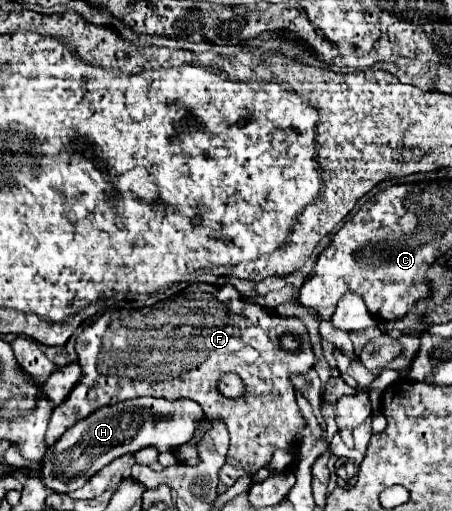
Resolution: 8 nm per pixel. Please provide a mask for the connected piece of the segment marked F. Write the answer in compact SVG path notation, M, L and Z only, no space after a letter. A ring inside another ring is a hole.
M237 291L233 293L233 301L229 301L229 305L217 301L213 295L199 295L197 299L189 299L189 297L167 299L167 301L163 301L163 307L103 313L91 325L83 327L83 331L77 337L75 349L79 355L79 365L83 367L83 383L79 383L75 387L75 391L71 391L71 395L61 403L61 407L59 405L55 407L49 429L47 429L47 437L45 437L47 447L51 443L55 443L55 439L59 439L59 435L63 435L63 431L67 431L67 427L71 427L71 423L87 417L91 411L95 411L107 403L113 403L115 399L121 401L121 399L137 397L139 387L145 391L145 395L149 393L149 397L165 398L170 401L181 398L193 399L193 401L201 403L201 407L203 407L201 426L198 427L193 439L187 445L173 449L171 453L177 457L179 463L185 463L185 465L199 463L199 457L195 455L195 440L201 438L209 430L210 420L213 418L225 419L225 423L229 427L229 435L231 435L231 445L229 445L229 455L227 455L227 473L221 475L223 483L219 483L219 493L223 493L239 477L243 477L243 475L251 477L263 465L269 465L273 459L273 453L277 449L293 451L293 447L295 447L293 443L297 441L295 435L301 429L305 429L305 419L303 419L301 409L293 395L291 375L303 375L315 363L315 355L309 345L307 329L299 319L285 319L285 317L269 313L267 309L263 309L259 305L241 301ZM287 333L291 333L299 339L297 353L289 353L281 347L281 337ZM229 371L239 373L247 385L247 393L239 399L225 399L217 391L217 381L221 379L223 373L229 373ZM159 379L165 381L167 397L157 395L159 383L155 383L155 381L159 381Z

